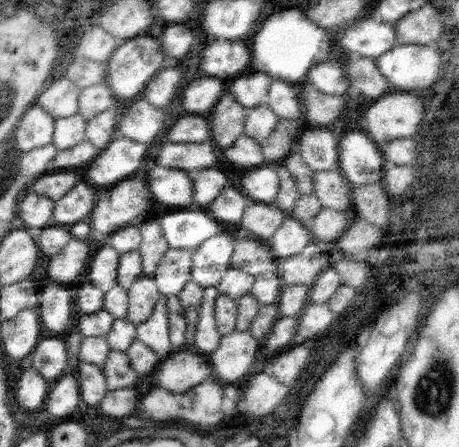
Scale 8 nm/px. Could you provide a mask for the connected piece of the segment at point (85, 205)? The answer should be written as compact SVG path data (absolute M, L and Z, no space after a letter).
M86 179L79 180L76 185L55 202L52 224L75 224L79 220L88 221L99 194Z

